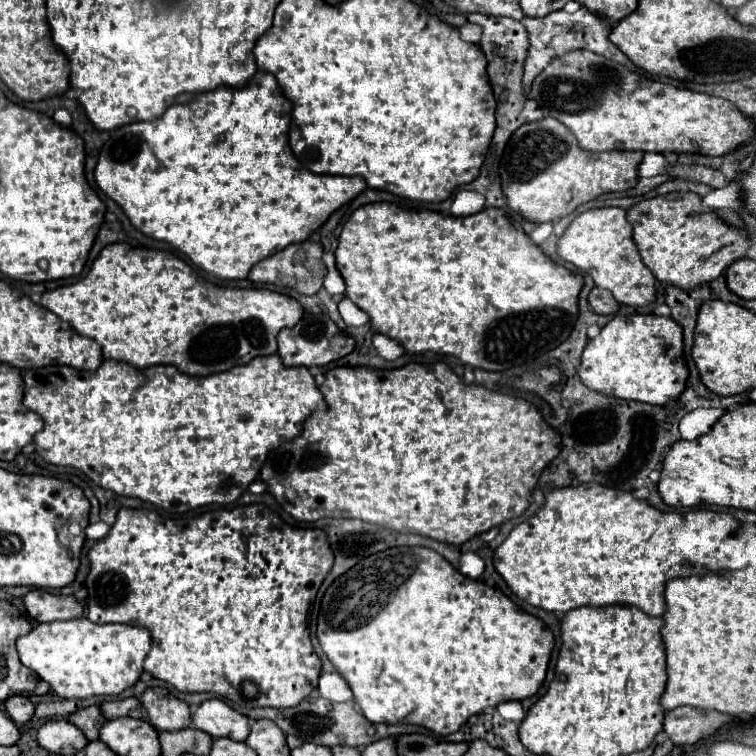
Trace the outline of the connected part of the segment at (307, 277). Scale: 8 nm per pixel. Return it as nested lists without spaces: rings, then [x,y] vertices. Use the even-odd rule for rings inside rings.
[[[300,242],[300,244],[290,244],[288,248],[268,256],[266,260],[258,262],[252,272],[250,272],[250,280],[254,282],[270,282],[276,286],[288,286],[288,288],[296,288],[296,292],[300,294],[316,294],[322,288],[322,280],[326,276],[326,266],[322,262],[322,244],[320,242]]]

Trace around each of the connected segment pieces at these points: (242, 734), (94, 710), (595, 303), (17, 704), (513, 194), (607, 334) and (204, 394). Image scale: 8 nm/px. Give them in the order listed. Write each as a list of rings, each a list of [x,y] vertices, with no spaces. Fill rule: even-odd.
[[[218,698],[202,702],[192,716],[192,724],[212,738],[226,736],[232,740],[246,740],[246,734],[250,734],[250,720]]]
[[[90,706],[90,708],[74,712],[70,716],[70,722],[76,724],[78,728],[82,728],[82,732],[86,734],[88,740],[98,740],[98,732],[100,732],[102,724],[106,722],[106,718],[102,716],[100,706]]]
[[[592,288],[588,302],[590,302],[592,310],[598,314],[614,314],[620,308],[620,304],[614,300],[614,296],[610,296],[610,292],[606,292],[602,288]]]
[[[12,696],[6,700],[6,712],[16,724],[26,724],[34,716],[34,704],[26,696]]]
[[[542,118],[520,126],[500,160],[502,190],[508,206],[530,222],[550,222],[572,214],[580,204],[606,192],[624,192],[638,182],[638,164],[644,152],[586,152],[578,148],[572,132],[554,118]]]
[[[654,314],[616,316],[596,338],[588,340],[578,376],[588,388],[606,396],[664,406],[686,390],[688,366],[682,350],[682,326],[676,320]]]
[[[278,354],[274,356],[260,356],[258,360],[250,360],[250,364],[244,364],[242,368],[232,368],[222,374],[210,374],[210,376],[188,376],[182,374],[176,366],[150,366],[150,368],[134,368],[126,362],[118,360],[104,360],[96,372],[82,372],[70,366],[46,366],[36,370],[24,372],[24,382],[26,382],[26,394],[24,394],[24,406],[30,408],[32,412],[40,414],[44,420],[42,432],[34,436],[36,442],[36,452],[50,464],[56,466],[72,466],[82,470],[90,480],[94,480],[98,486],[112,490],[120,496],[134,496],[148,500],[166,512],[172,514],[184,514],[188,510],[194,510],[198,506],[206,504],[232,504],[236,502],[248,486],[258,478],[258,472],[270,454],[270,450],[278,448],[282,440],[292,440],[302,434],[302,424],[304,420],[316,412],[316,410],[326,410],[326,400],[322,392],[316,386],[314,376],[310,374],[308,368],[286,368],[282,364],[282,358]]]

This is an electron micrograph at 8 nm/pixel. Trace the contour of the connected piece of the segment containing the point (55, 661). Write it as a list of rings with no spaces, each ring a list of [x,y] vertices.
[[[88,618],[34,624],[34,630],[16,640],[20,660],[34,670],[60,698],[90,698],[120,694],[134,686],[142,674],[144,658],[152,646],[146,628],[130,624],[94,624]]]

